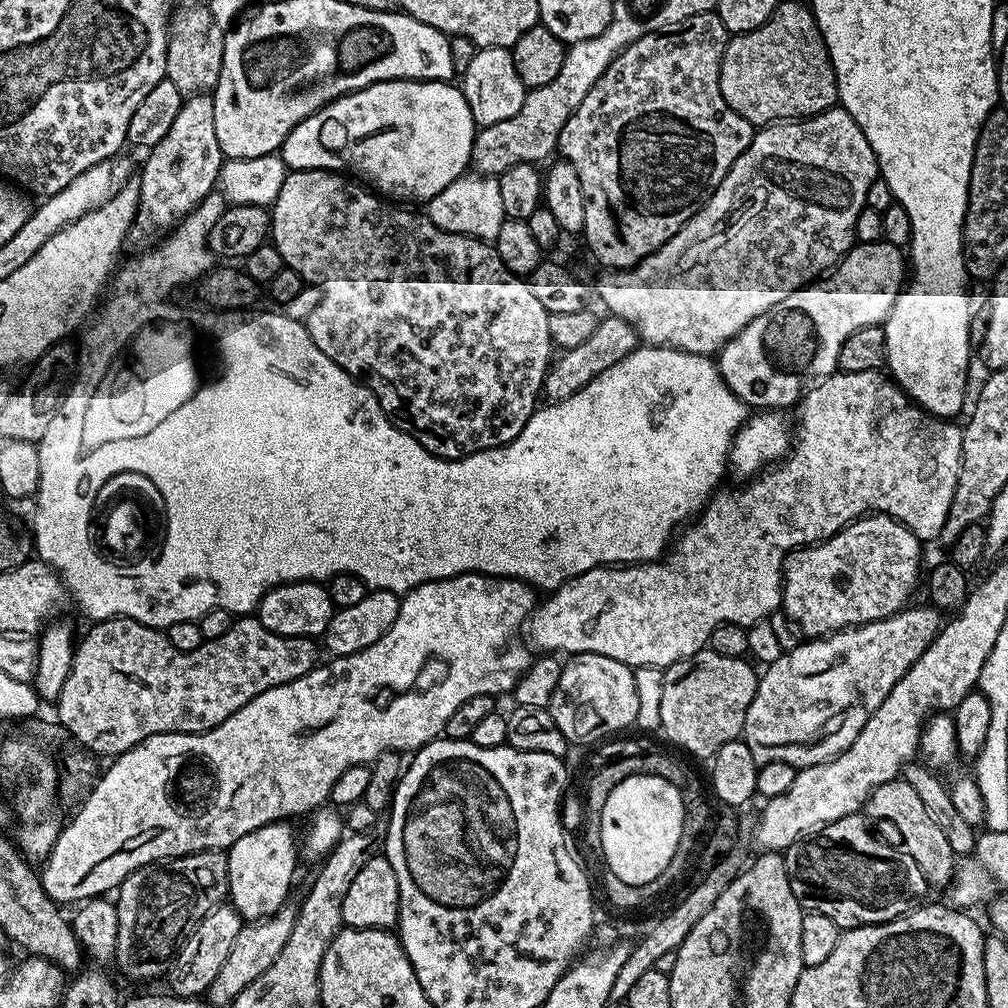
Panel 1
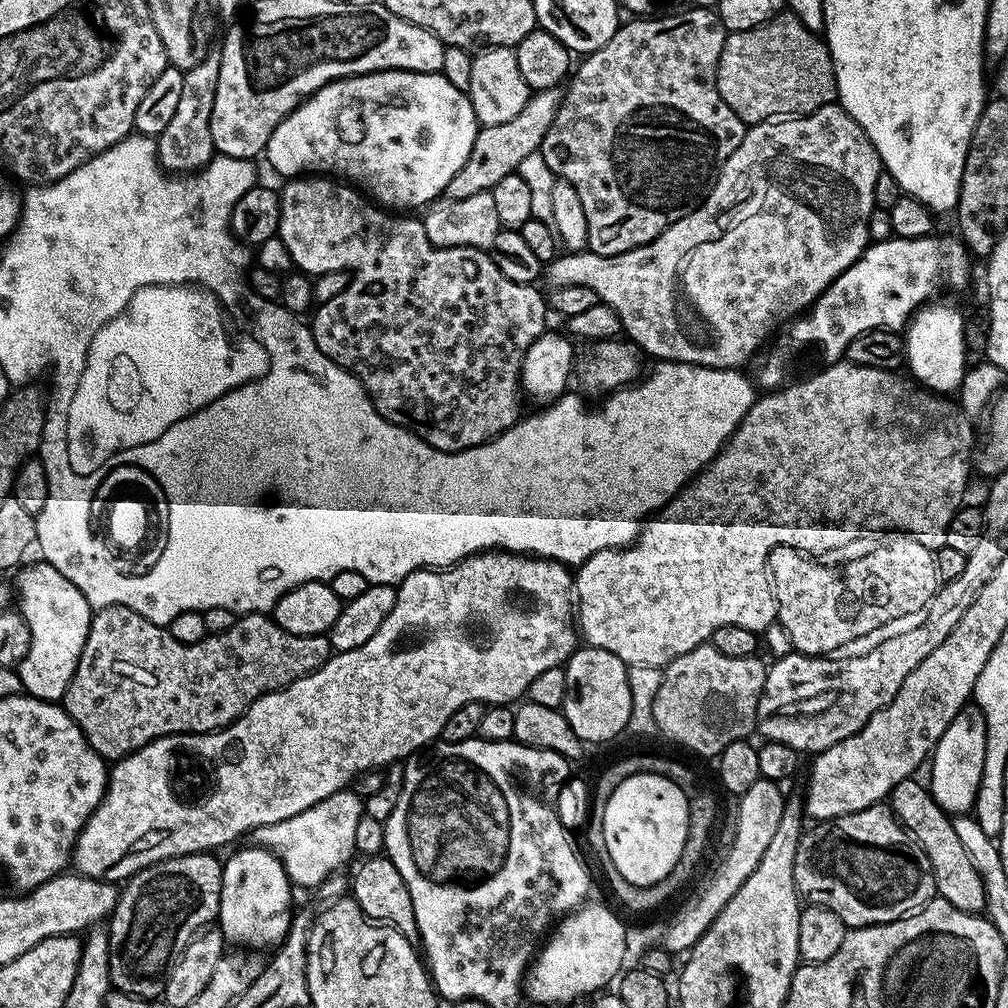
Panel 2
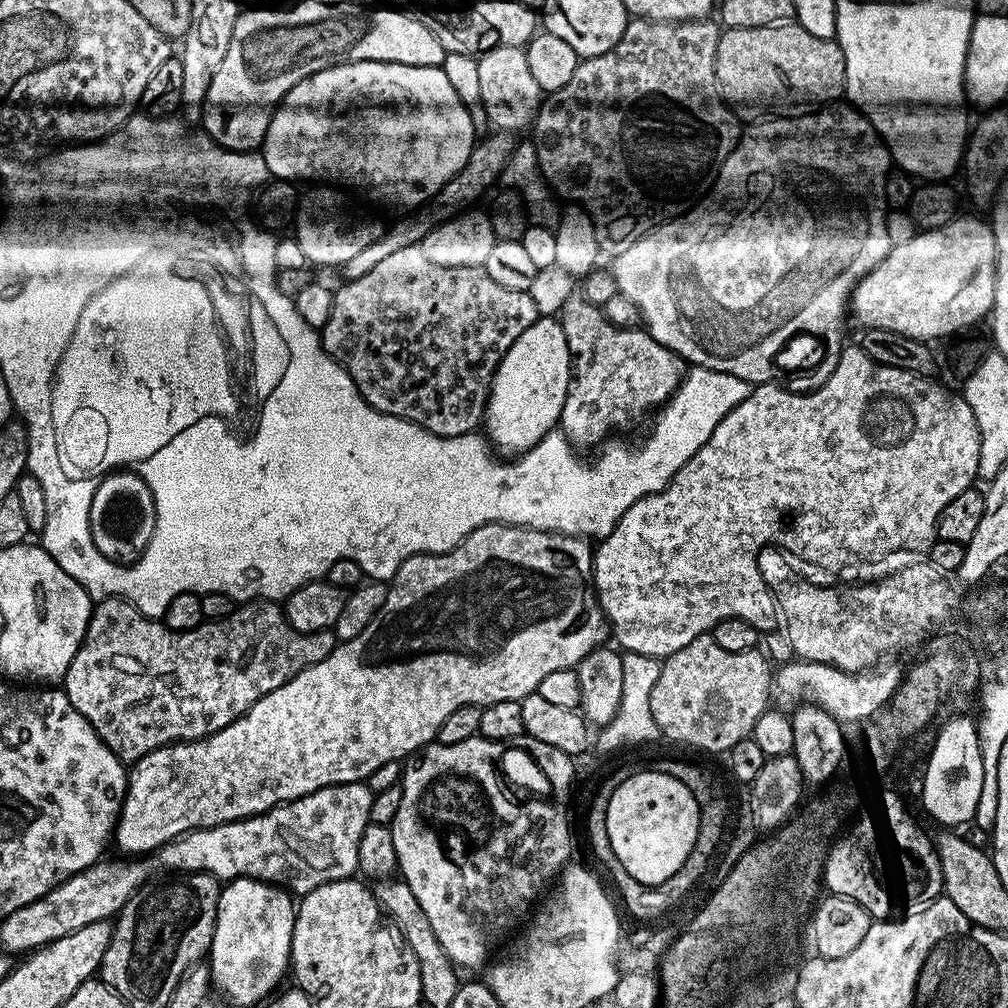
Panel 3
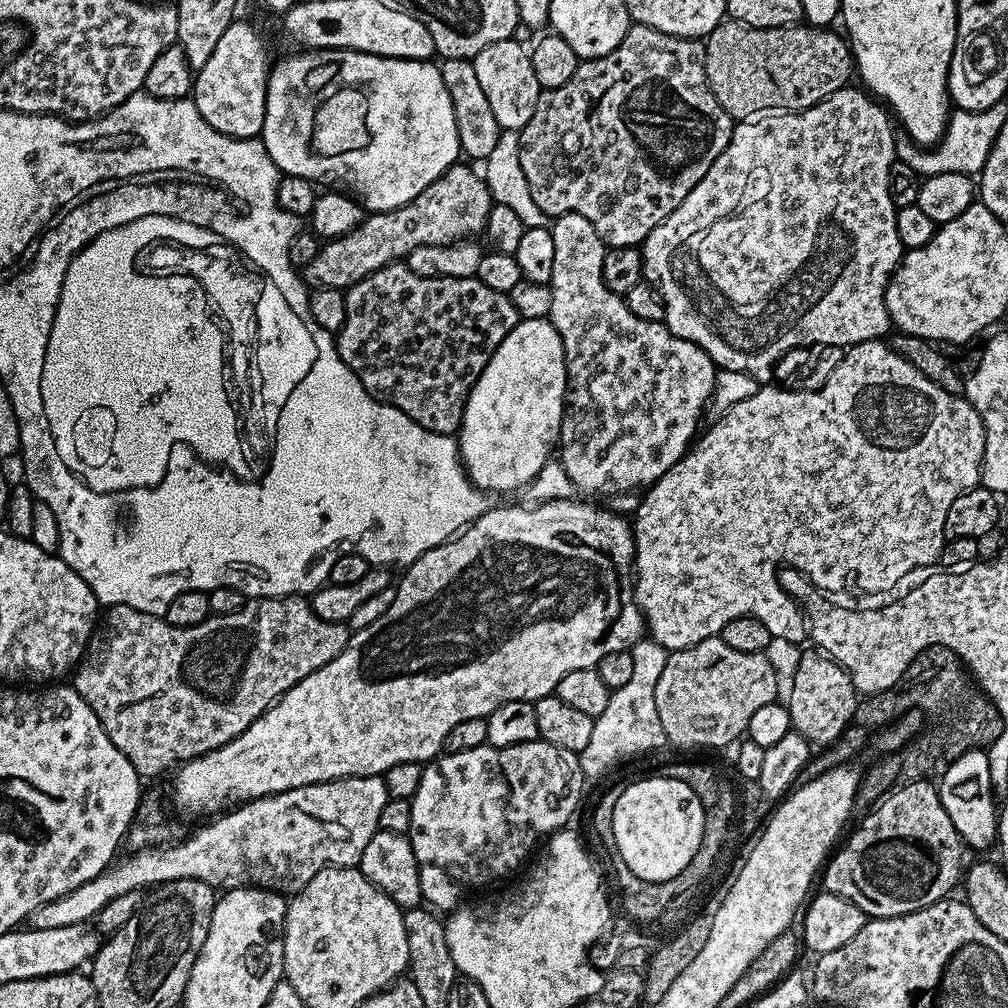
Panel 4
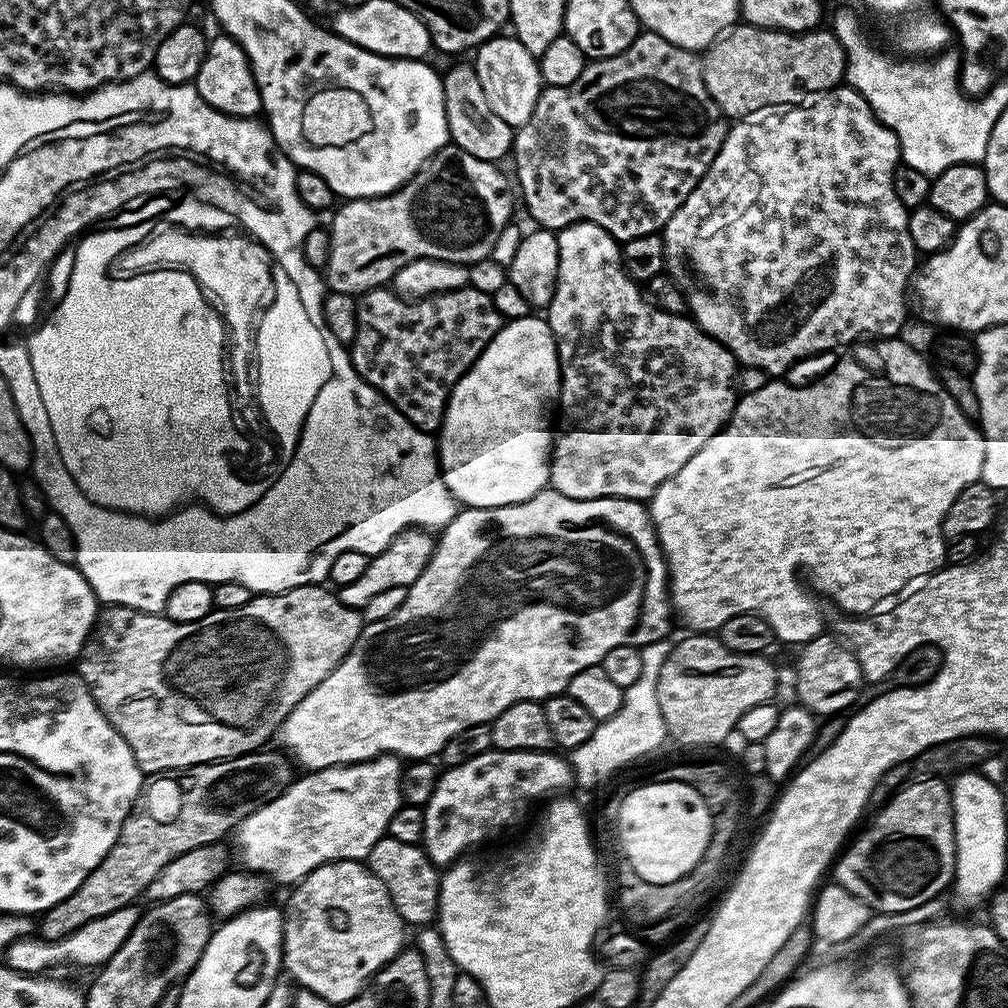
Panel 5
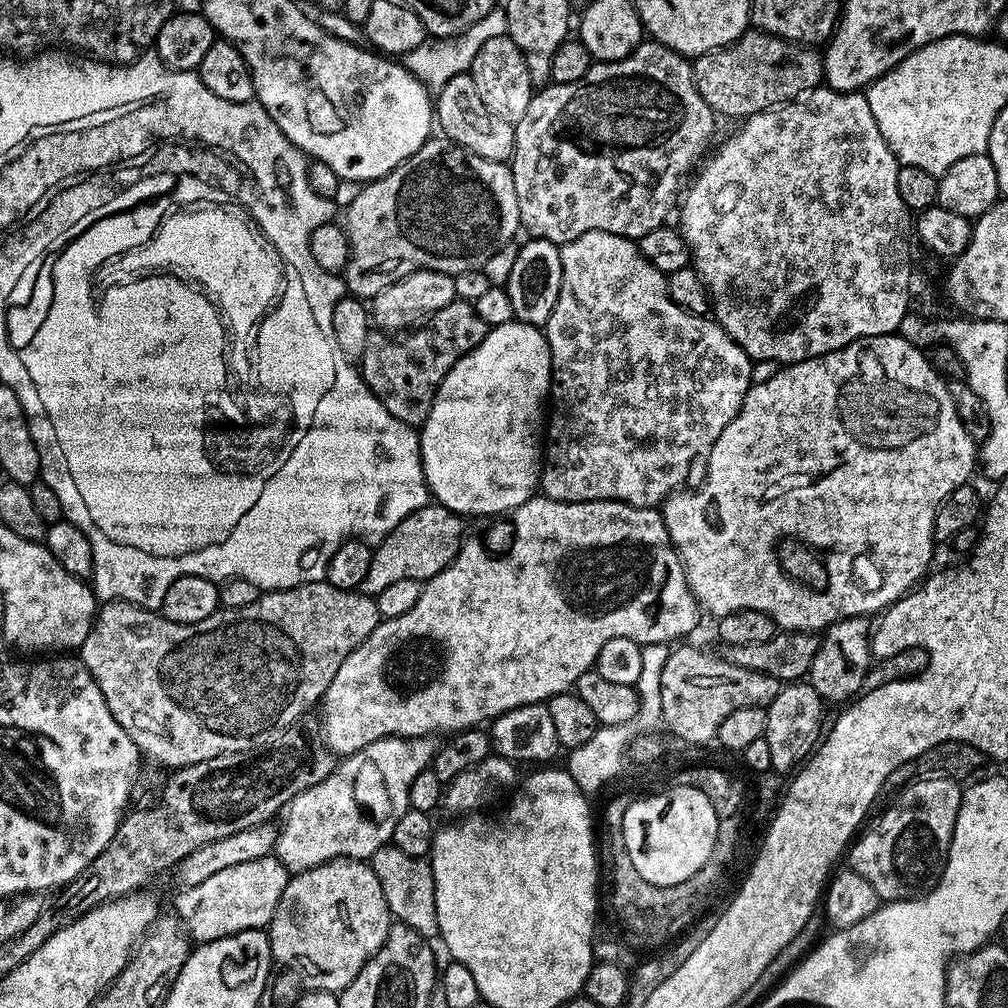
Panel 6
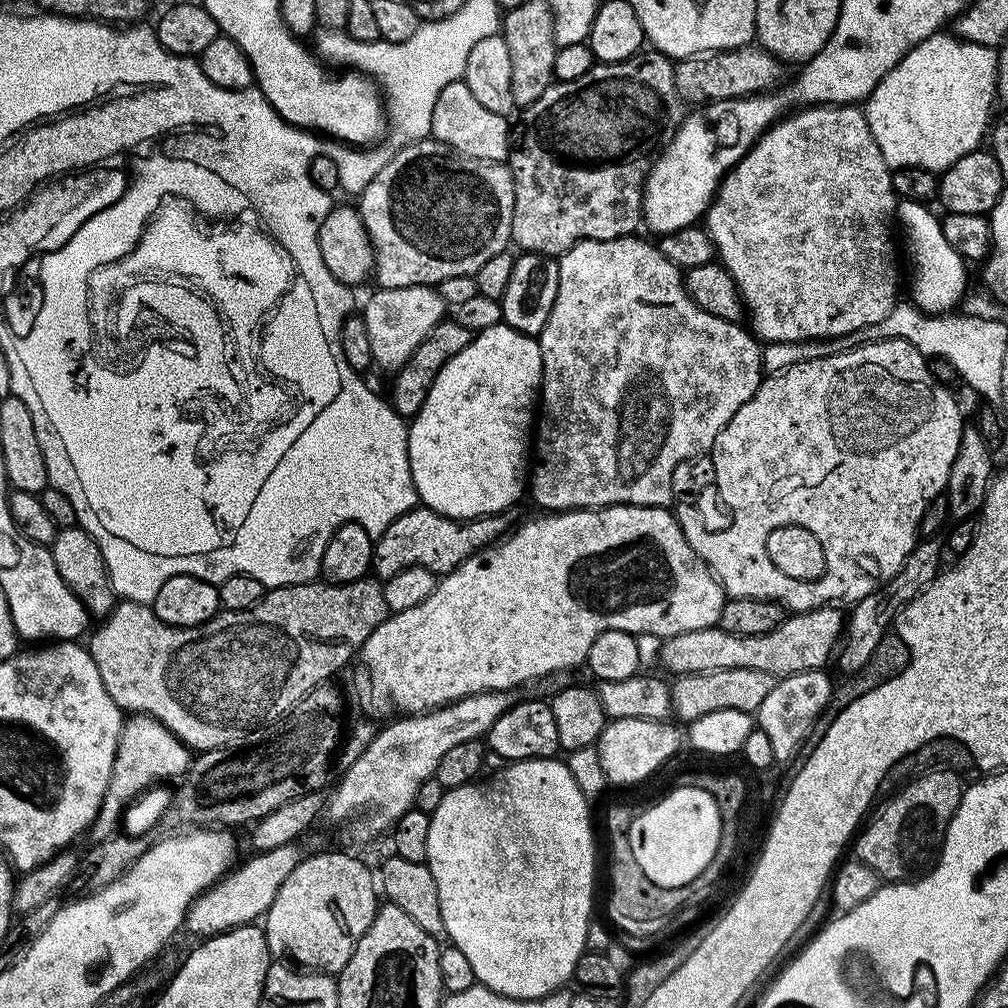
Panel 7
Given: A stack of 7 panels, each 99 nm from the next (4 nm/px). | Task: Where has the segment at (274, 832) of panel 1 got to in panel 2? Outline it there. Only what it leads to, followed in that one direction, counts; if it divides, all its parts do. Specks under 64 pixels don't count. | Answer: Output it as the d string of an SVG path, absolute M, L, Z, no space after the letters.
M247 846L237 847L229 860L223 861L222 894L220 895L220 915L218 927L225 941L232 946L243 946L248 950L275 949L286 938L288 928L292 924L294 907L292 908L292 891L294 885L288 879L282 862L266 848Z

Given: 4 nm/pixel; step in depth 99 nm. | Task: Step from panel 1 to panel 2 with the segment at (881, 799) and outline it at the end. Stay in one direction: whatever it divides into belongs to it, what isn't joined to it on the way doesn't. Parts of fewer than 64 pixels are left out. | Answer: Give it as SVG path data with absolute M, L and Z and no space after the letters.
M909 778L898 782L892 788L890 807L896 813L896 819L908 829L913 840L920 845L932 867L934 882L939 899L950 902L950 906L958 906L963 912L984 912L986 890L982 886L982 878L978 870L974 870L974 862L970 862L970 854L966 854L966 846L954 834L954 826L949 813L936 805L931 791L919 784L919 779Z

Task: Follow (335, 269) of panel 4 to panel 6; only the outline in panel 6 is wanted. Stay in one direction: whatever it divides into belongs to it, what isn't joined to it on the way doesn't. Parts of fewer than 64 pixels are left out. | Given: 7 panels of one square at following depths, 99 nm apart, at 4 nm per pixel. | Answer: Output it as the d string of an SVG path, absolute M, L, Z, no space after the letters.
M443 134L433 135L410 158L406 158L406 162L402 162L394 170L390 170L390 174L365 183L361 187L364 189L349 202L348 217L342 220L348 237L348 265L344 267L342 279L345 289L351 295L357 298L377 296L382 290L386 290L386 286L390 286L394 282L406 278L406 274L417 272L423 268L449 274L474 270L475 268L483 269L486 258L490 258L490 254L497 252L503 244L511 244L517 239L515 237L516 232L519 233L521 231L520 215L518 214L518 194L514 194L514 178L512 177L511 167L507 163L499 160L487 160L473 152L461 151L459 153L460 157L456 160L456 164L460 168L452 168L451 158L444 156L447 154L448 148L450 149L450 141L447 136Z

